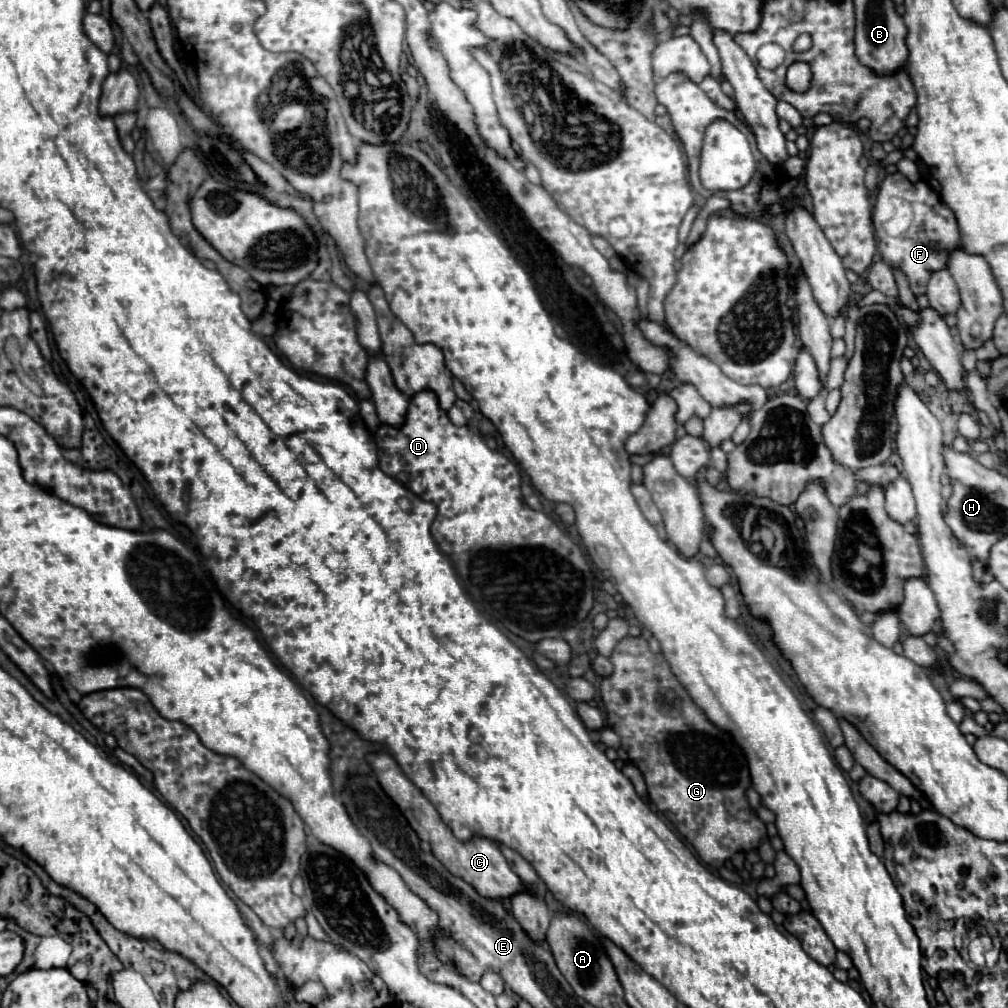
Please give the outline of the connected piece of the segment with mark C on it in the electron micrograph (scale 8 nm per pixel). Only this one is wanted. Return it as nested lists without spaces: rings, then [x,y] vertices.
[[[386,753],[368,755],[368,763],[372,765],[372,769],[374,769],[374,773],[376,773],[382,789],[394,799],[394,803],[400,807],[400,811],[408,819],[410,827],[418,833],[418,837],[422,841],[428,841],[432,845],[434,857],[452,875],[458,875],[460,879],[466,879],[466,883],[470,883],[480,895],[486,895],[488,899],[506,899],[506,897],[516,895],[518,891],[526,891],[526,885],[510,869],[510,865],[506,863],[506,859],[500,853],[498,845],[494,841],[482,839],[482,837],[474,837],[474,839],[470,839],[466,843],[458,841],[452,835],[452,831],[444,825],[444,821],[440,819],[440,815],[434,809],[434,805],[422,795],[422,791],[418,791],[418,787],[414,787],[414,783],[410,783],[410,779],[406,779],[406,775],[402,773],[402,769],[398,767],[398,763],[390,755],[386,755]]]

